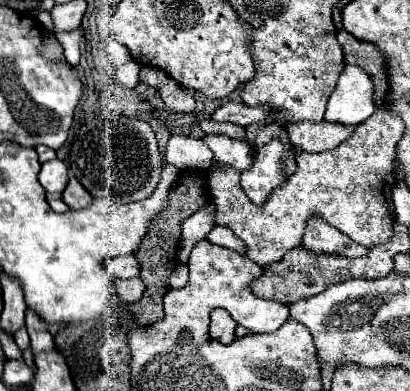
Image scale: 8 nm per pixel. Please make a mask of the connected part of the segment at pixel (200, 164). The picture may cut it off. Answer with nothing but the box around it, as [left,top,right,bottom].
[164,134,214,170]

